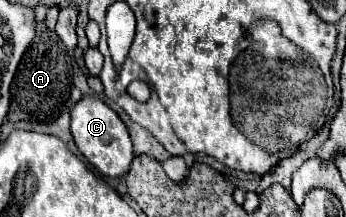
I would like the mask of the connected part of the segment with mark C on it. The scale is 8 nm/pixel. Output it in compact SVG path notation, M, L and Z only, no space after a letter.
M82 97L72 109L72 135L80 153L106 177L124 177L130 171L134 149L126 125L106 103L98 97Z

